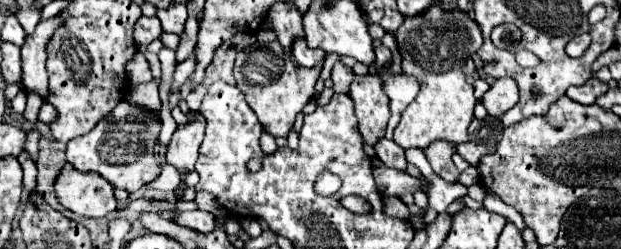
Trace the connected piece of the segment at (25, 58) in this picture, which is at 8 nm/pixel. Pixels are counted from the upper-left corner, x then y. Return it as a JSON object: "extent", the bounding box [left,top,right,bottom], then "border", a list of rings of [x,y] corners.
{"extent":[21,19,60,101],"border":[[[48,19],[42,21],[34,33],[26,37],[26,43],[21,47],[22,83],[24,89],[30,93],[36,93],[46,101],[48,95],[48,73],[44,63],[47,60],[46,47],[48,37],[52,37],[52,31],[60,27],[60,19]]]}

